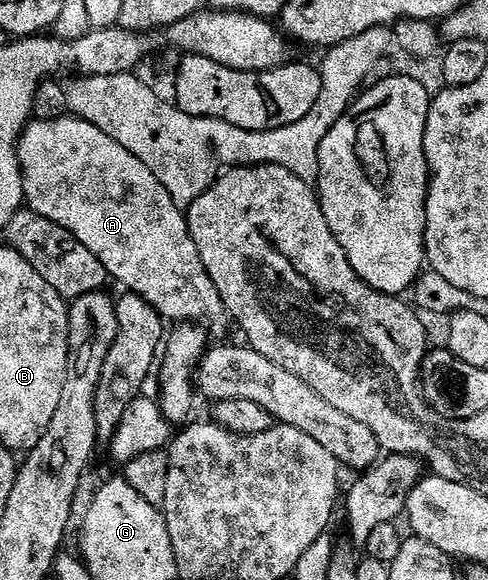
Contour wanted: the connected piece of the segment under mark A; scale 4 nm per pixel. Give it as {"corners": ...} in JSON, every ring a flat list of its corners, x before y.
{"corners":[[64,115,44,121,32,120,19,137,19,166,23,172,23,195,29,208,34,213,40,213,45,219,65,227,65,231,69,231,81,243,85,243,85,247,89,247,89,251,93,251,93,255,97,255,97,259,101,259,108,278,112,282,120,281,124,285,122,287,124,290,145,299,145,303,152,305,164,322,208,323,207,321,215,321,219,316,224,316,223,296,217,291,213,279,208,275,205,263,201,263,197,243,193,243,193,235,187,230,184,210,179,209,177,203,173,203,169,191,165,191,165,187,157,179,157,175,153,175,153,171,149,171,149,167,145,167,145,163,141,163,141,159,137,159,137,155,125,151,125,147,121,147,121,143,117,143,117,139,105,135,105,131,101,131,101,127,93,127,93,123,82,121,81,118,74,115]]}

